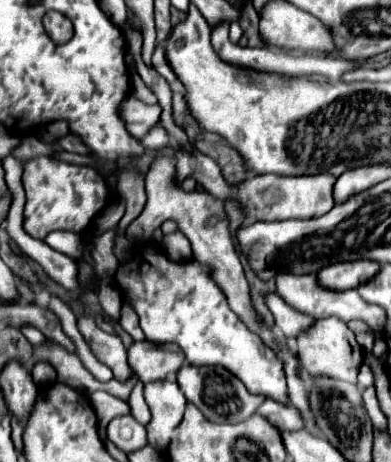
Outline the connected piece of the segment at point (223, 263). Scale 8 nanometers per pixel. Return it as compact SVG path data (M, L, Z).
M158 155L146 177L146 207L140 213L140 217L136 217L128 229L126 229L126 237L130 241L148 241L152 237L152 233L168 219L178 223L178 229L190 239L192 243L192 251L196 261L202 261L204 265L208 265L212 269L212 277L214 281L224 289L224 295L230 303L230 309L240 317L240 321L252 331L256 333L274 353L278 353L278 343L274 341L274 331L272 327L262 319L262 315L254 309L252 305L252 297L250 297L250 287L248 281L244 277L244 269L242 263L234 251L234 243L230 237L230 229L228 229L228 217L224 211L222 201L218 201L216 197L212 197L208 191L184 191L182 185L176 181L176 159L174 157L166 157L166 155Z

